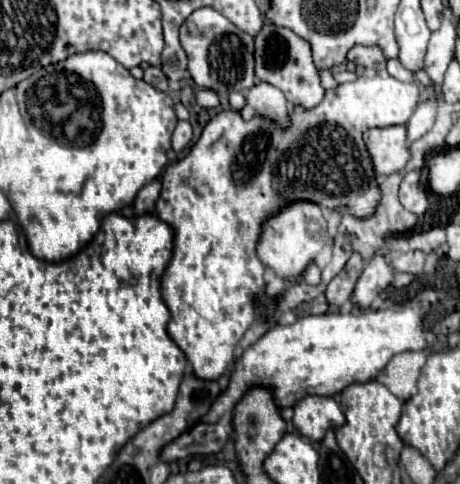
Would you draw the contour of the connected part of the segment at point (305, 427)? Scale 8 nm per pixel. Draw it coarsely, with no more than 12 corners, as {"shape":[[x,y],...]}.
{"shape":[[306,395],[294,405],[294,427],[312,441],[344,425],[332,397]]}

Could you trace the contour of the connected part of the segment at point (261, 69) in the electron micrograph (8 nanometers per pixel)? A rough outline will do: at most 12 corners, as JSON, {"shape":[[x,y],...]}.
{"shape":[[264,25],[256,77],[290,105],[316,107],[326,89],[310,41]]}

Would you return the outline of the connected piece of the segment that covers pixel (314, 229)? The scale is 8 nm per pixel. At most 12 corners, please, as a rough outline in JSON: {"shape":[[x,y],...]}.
{"shape":[[318,203],[262,221],[260,261],[300,277],[330,243]]}

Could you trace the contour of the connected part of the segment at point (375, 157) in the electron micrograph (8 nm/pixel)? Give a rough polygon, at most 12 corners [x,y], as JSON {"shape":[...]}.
{"shape":[[406,127],[364,133],[376,175],[402,171],[410,159]]}

